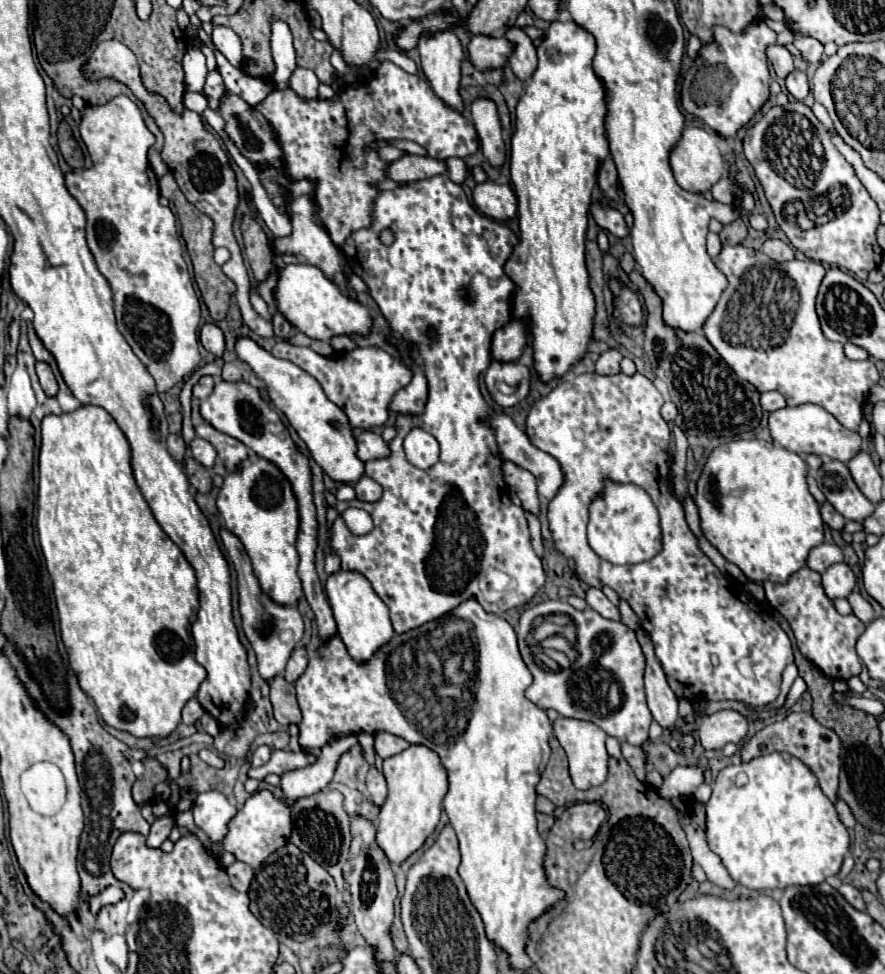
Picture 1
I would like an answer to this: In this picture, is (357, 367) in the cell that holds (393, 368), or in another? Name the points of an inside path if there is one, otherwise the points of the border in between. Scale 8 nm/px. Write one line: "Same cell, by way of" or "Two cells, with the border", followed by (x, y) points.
Same cell, by way of (379, 375)

